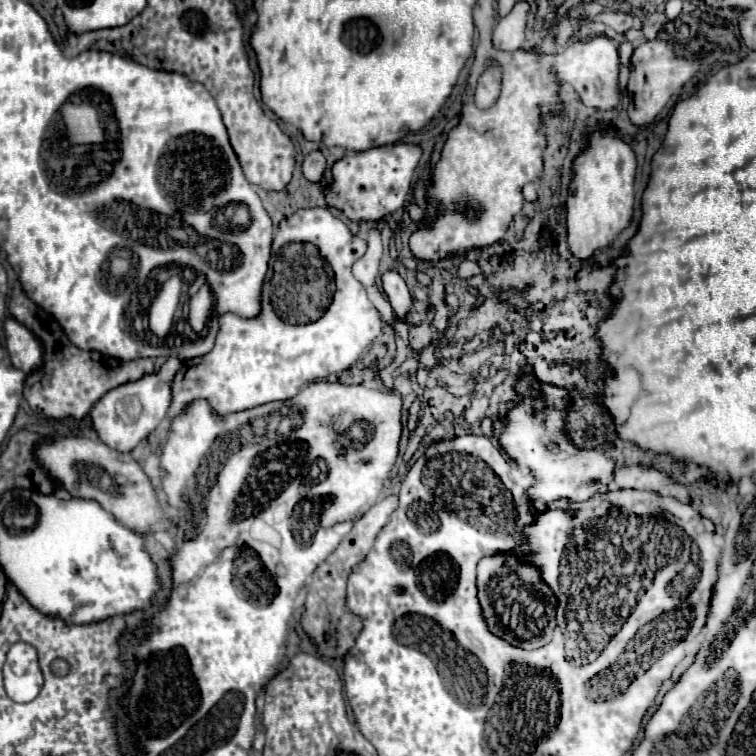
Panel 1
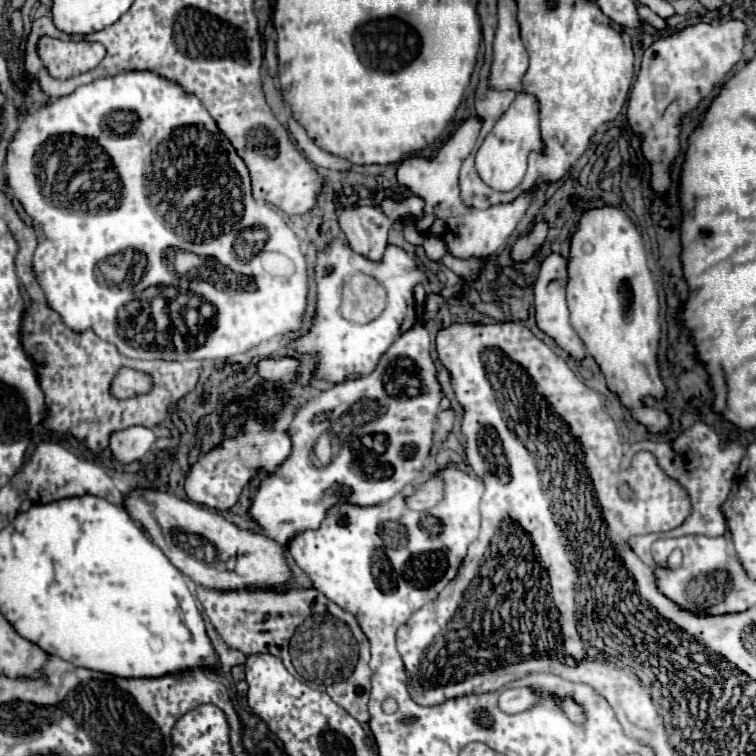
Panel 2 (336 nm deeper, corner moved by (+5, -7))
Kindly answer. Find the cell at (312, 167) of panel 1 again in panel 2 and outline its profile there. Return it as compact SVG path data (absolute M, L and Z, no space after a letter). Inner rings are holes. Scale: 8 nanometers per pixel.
M341 207L339 209L339 227L347 235L347 241L353 251L369 257L381 259L387 245L387 231L391 219L383 211L373 207Z

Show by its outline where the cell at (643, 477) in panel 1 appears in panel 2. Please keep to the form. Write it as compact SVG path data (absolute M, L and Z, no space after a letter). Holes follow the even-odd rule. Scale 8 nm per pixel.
M695 423L691 429L685 429L681 431L675 439L671 441L663 441L663 439L657 439L657 441L651 441L651 439L645 439L645 441L637 441L633 443L625 457L623 457L623 465L629 465L633 453L637 451L651 451L659 465L663 467L665 473L669 473L669 477L677 477L689 491L691 495L691 501L693 501L693 511L691 511L691 519L687 519L687 523L683 523L683 527L677 527L675 531L669 531L669 533L651 533L651 535L635 535L629 539L629 547L635 551L635 555L645 563L645 565L653 565L653 559L651 559L651 543L659 537L681 537L681 535L723 535L725 533L725 517L721 513L721 505L725 503L729 491L731 491L731 485L733 485L733 477L735 477L735 471L739 467L739 461L743 459L745 455L745 449L735 443L735 441L725 441L721 443L719 435L707 427L705 423Z

